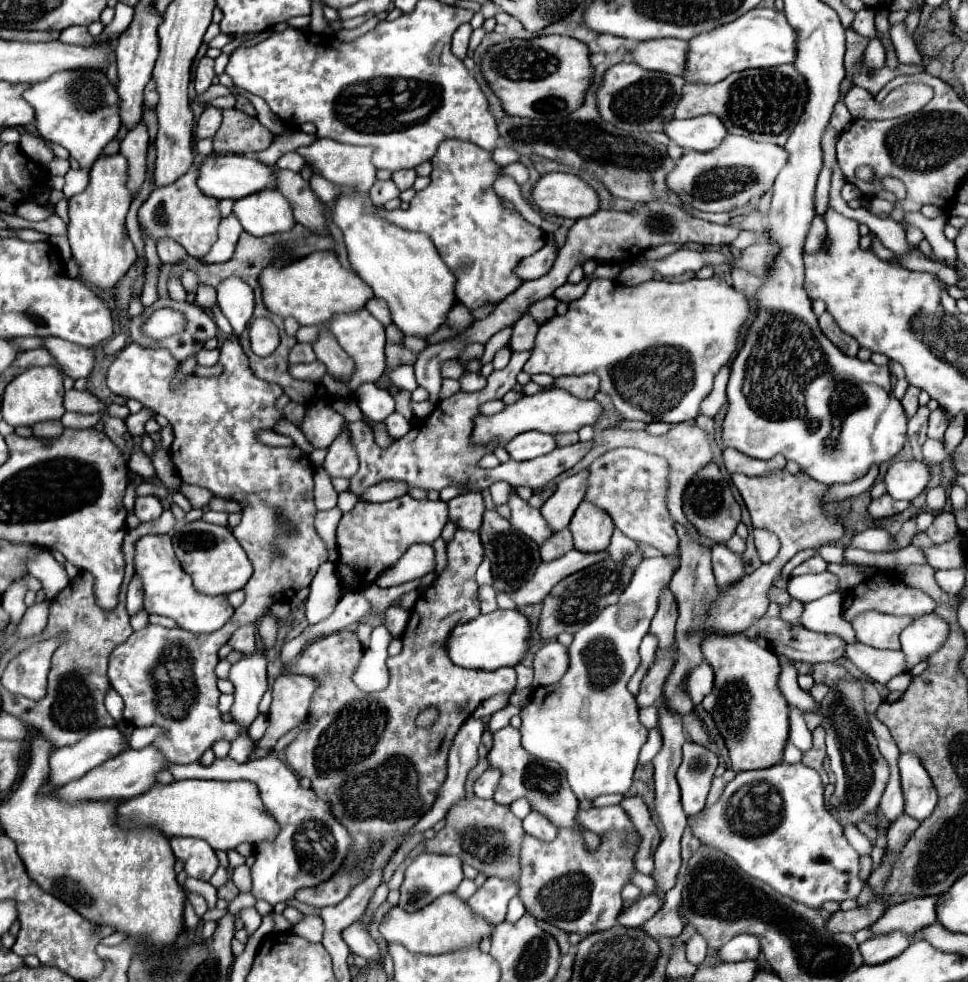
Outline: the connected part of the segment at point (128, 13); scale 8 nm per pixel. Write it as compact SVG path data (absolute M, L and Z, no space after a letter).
M118 4L118 6L116 6L116 16L114 16L114 20L112 20L112 24L108 24L108 26L104 28L102 36L108 38L108 34L112 34L112 36L120 34L122 30L126 30L126 28L130 26L132 16L134 16L134 8L124 6L124 4Z

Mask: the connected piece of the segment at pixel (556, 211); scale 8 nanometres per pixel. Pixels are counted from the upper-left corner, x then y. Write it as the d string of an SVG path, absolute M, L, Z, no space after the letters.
M568 172L544 174L534 190L532 198L540 210L552 216L584 218L600 210L600 196L580 176Z

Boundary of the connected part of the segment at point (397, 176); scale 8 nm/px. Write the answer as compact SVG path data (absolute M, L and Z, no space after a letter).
M398 170L392 174L392 180L400 190L408 190L416 180L416 170Z

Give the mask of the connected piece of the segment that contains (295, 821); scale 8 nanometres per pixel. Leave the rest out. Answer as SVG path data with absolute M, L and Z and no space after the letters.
M264 756L244 764L238 764L232 758L214 760L212 766L202 766L200 762L186 766L170 764L168 770L176 780L250 780L260 786L262 802L280 824L280 834L274 842L262 842L262 846L256 846L252 894L257 900L275 906L293 898L299 888L324 882L330 874L334 874L334 870L338 870L338 864L346 858L346 850L350 850L350 834L346 834L346 828L332 818L328 802L322 802L312 790L302 788L294 772L276 756Z

